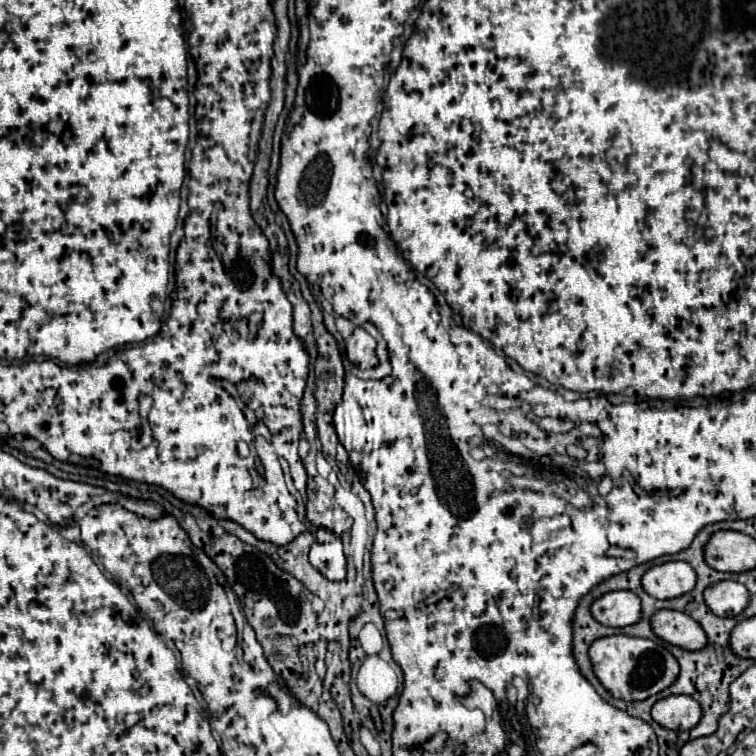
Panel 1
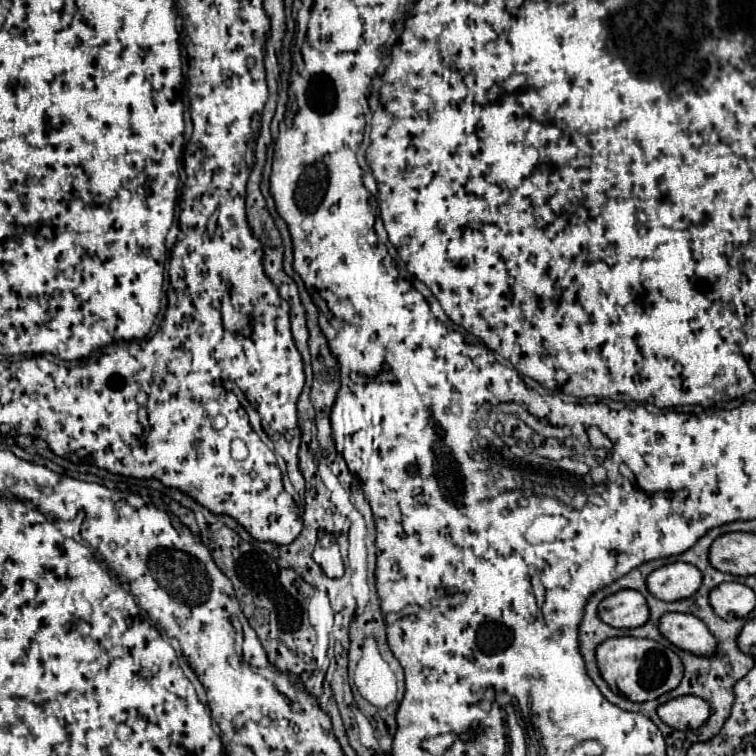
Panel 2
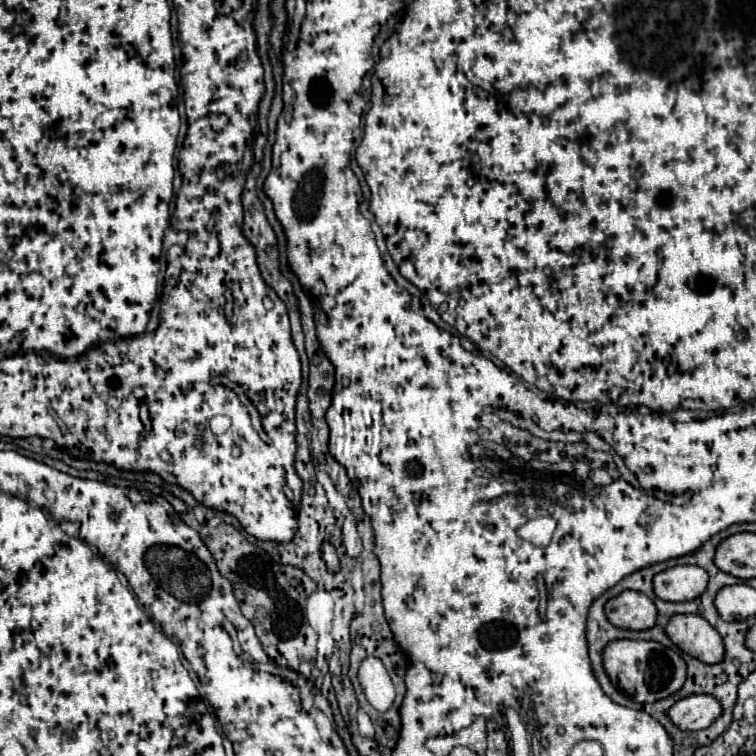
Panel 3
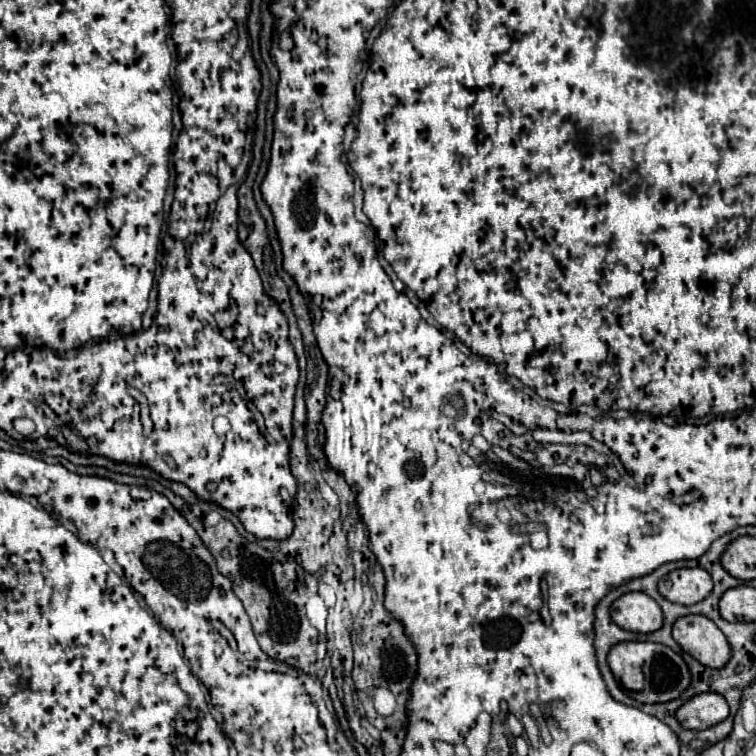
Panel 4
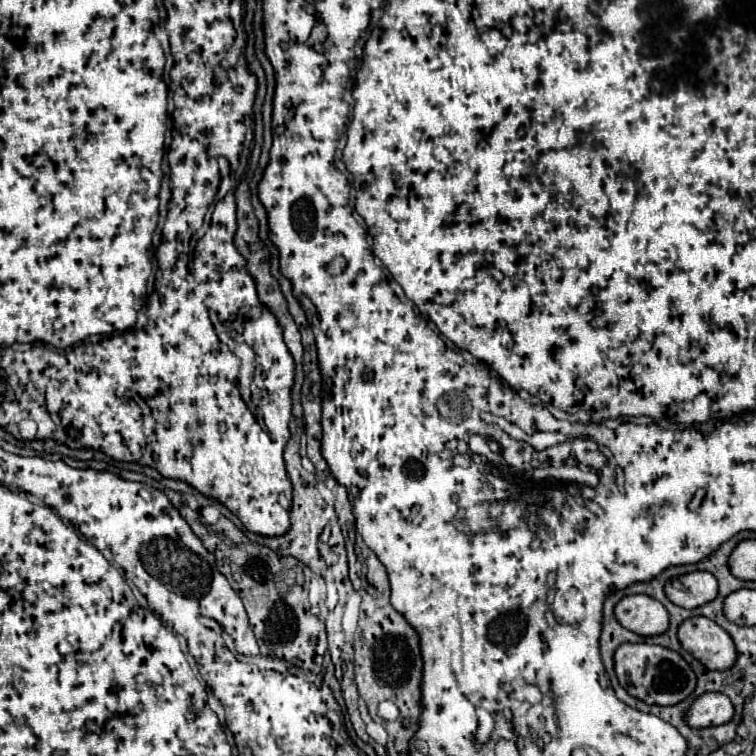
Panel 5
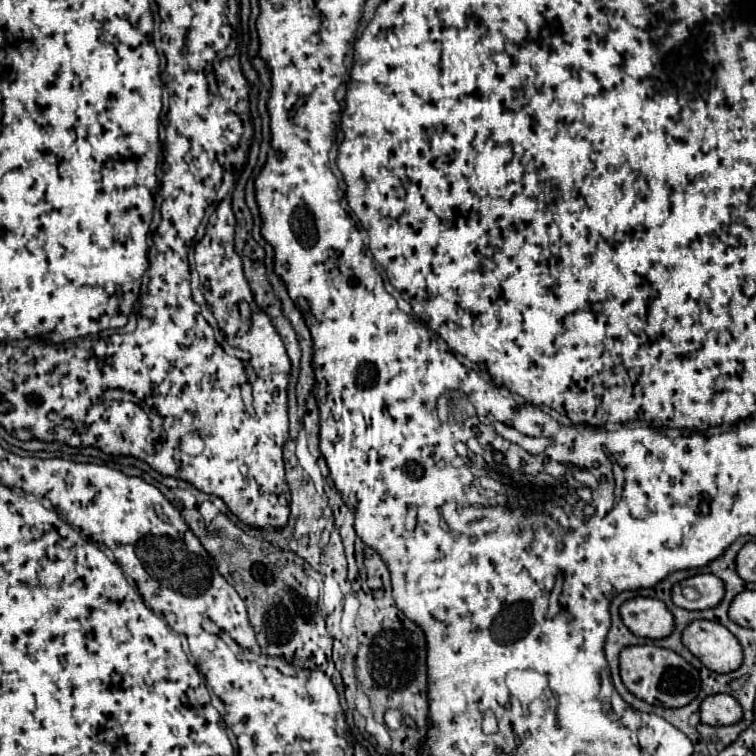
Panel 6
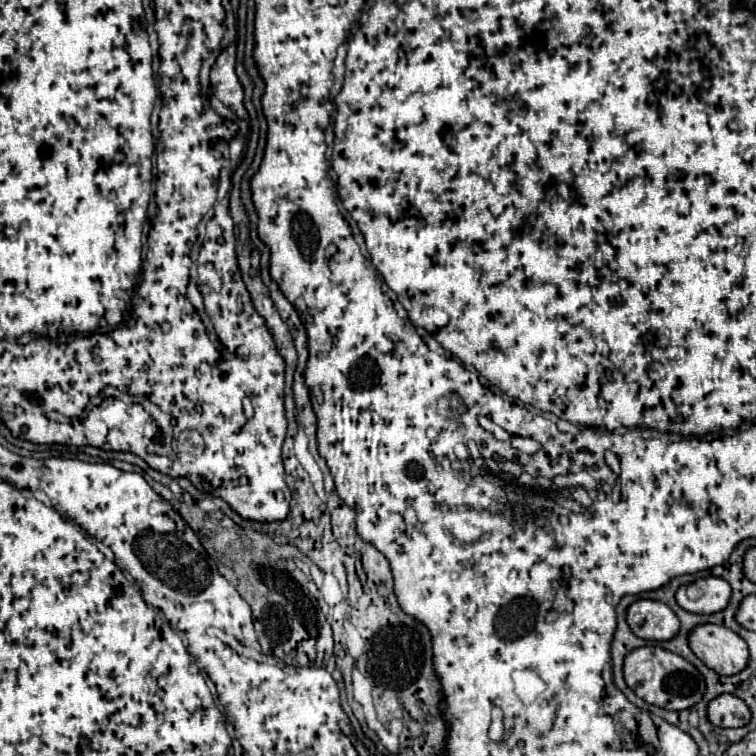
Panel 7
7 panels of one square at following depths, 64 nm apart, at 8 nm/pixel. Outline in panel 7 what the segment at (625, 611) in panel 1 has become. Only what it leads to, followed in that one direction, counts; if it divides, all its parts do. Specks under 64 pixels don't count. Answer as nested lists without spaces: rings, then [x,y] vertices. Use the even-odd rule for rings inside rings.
[[[636,600],[626,610],[630,630],[644,640],[670,640],[680,630],[676,614],[658,600]]]

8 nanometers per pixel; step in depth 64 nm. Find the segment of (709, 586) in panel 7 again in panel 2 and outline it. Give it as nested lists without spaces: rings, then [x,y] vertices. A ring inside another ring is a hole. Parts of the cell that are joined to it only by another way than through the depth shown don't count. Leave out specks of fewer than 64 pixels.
[[[672,562],[656,568],[646,578],[648,592],[664,602],[674,602],[684,596],[692,596],[696,588],[700,588],[700,572],[696,566],[686,562]]]

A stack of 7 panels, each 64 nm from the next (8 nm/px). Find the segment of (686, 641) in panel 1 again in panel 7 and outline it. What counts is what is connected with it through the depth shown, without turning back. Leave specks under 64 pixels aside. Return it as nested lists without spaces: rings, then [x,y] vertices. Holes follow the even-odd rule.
[[[698,624],[690,630],[688,644],[690,650],[718,674],[732,676],[748,664],[748,646],[736,632],[724,626]]]

